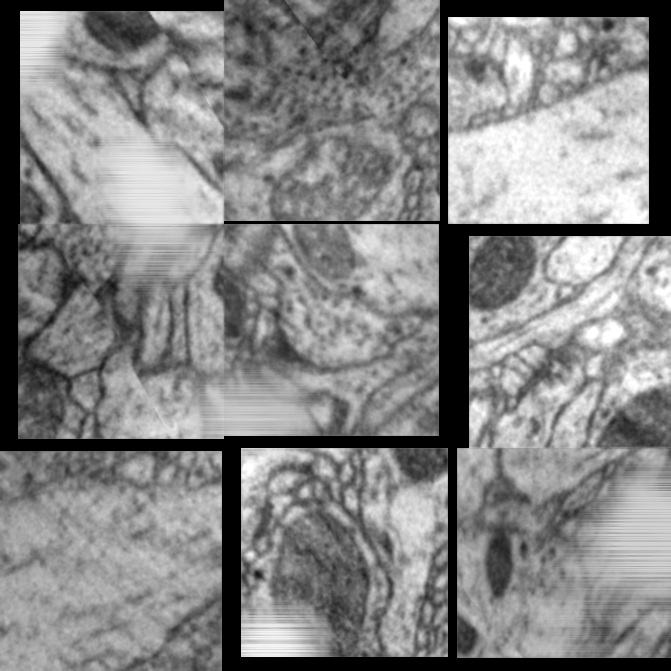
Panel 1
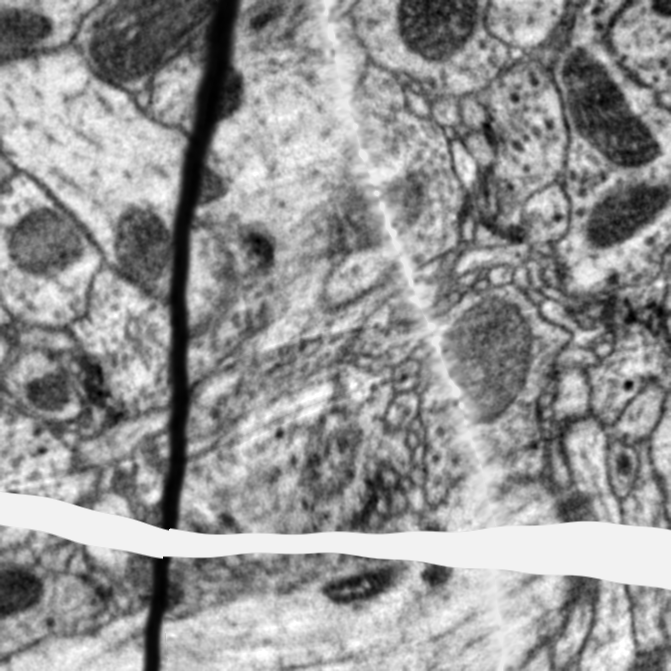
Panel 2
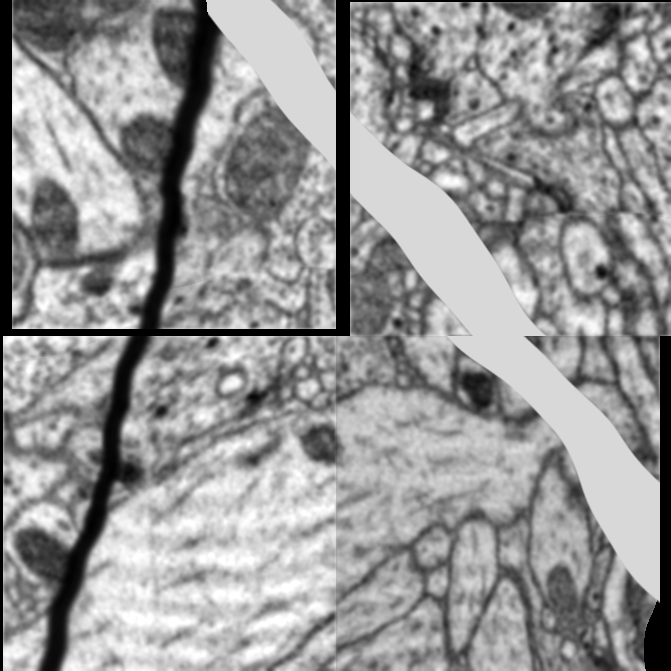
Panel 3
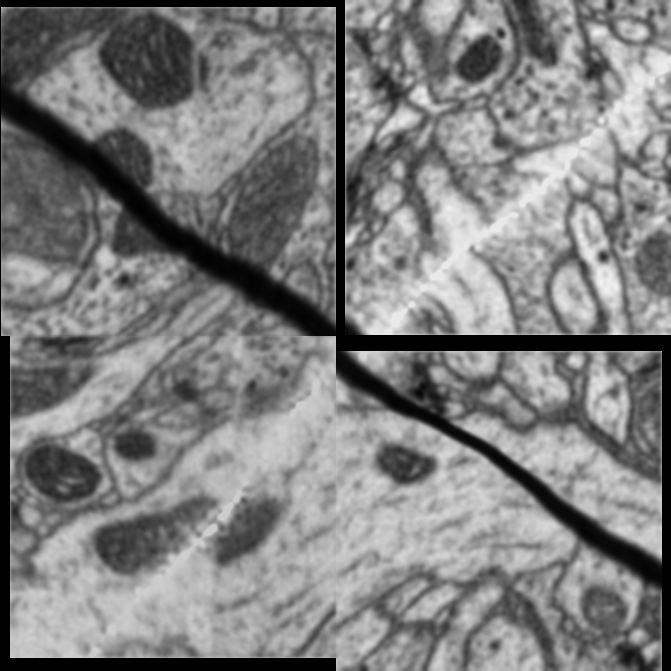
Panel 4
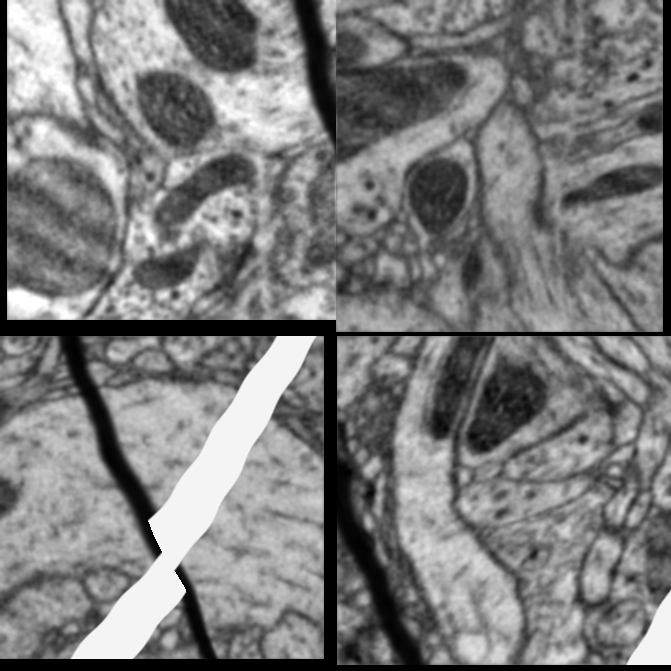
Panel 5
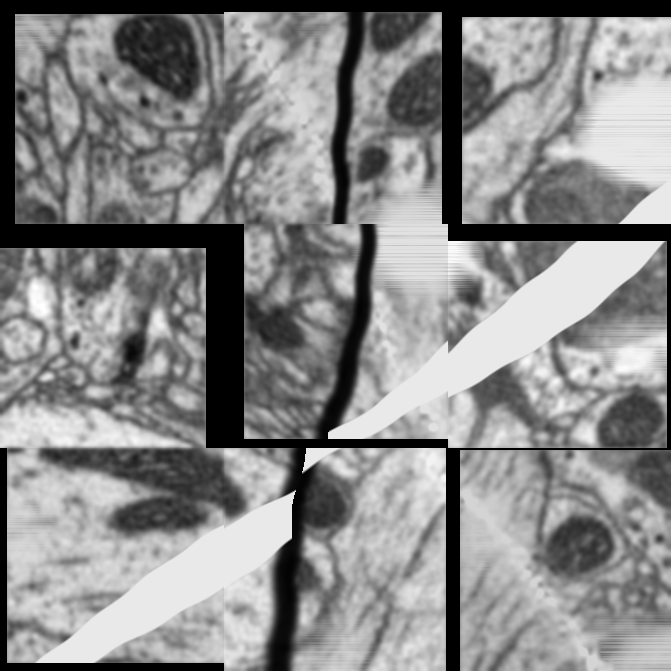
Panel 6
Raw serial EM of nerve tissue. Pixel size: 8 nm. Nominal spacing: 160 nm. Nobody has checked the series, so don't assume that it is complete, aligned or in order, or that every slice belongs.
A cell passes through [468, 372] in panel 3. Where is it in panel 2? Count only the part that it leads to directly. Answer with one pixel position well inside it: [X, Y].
[625, 460]

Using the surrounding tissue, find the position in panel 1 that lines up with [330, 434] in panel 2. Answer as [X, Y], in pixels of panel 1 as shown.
[318, 185]

